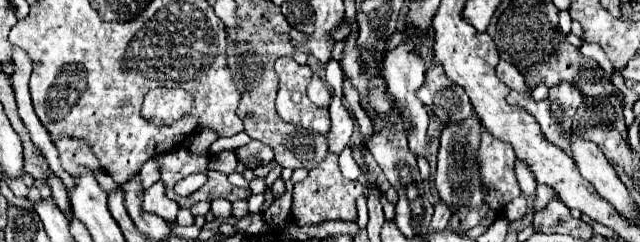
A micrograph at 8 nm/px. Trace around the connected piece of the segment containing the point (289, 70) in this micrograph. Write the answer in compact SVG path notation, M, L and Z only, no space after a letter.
M279 58L275 62L275 72L279 74L277 114L285 122L311 128L313 132L329 132L329 112L311 104L305 94L307 84L311 82L311 68L299 66L291 58Z

